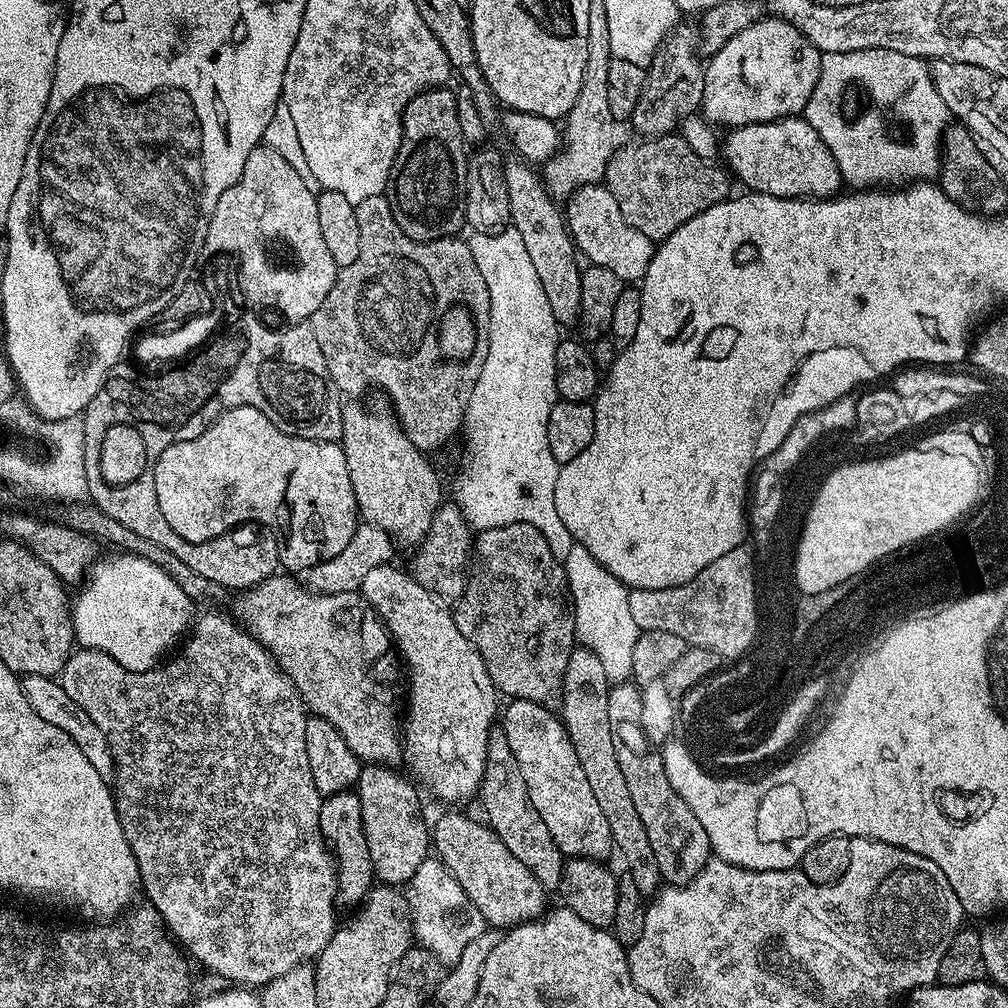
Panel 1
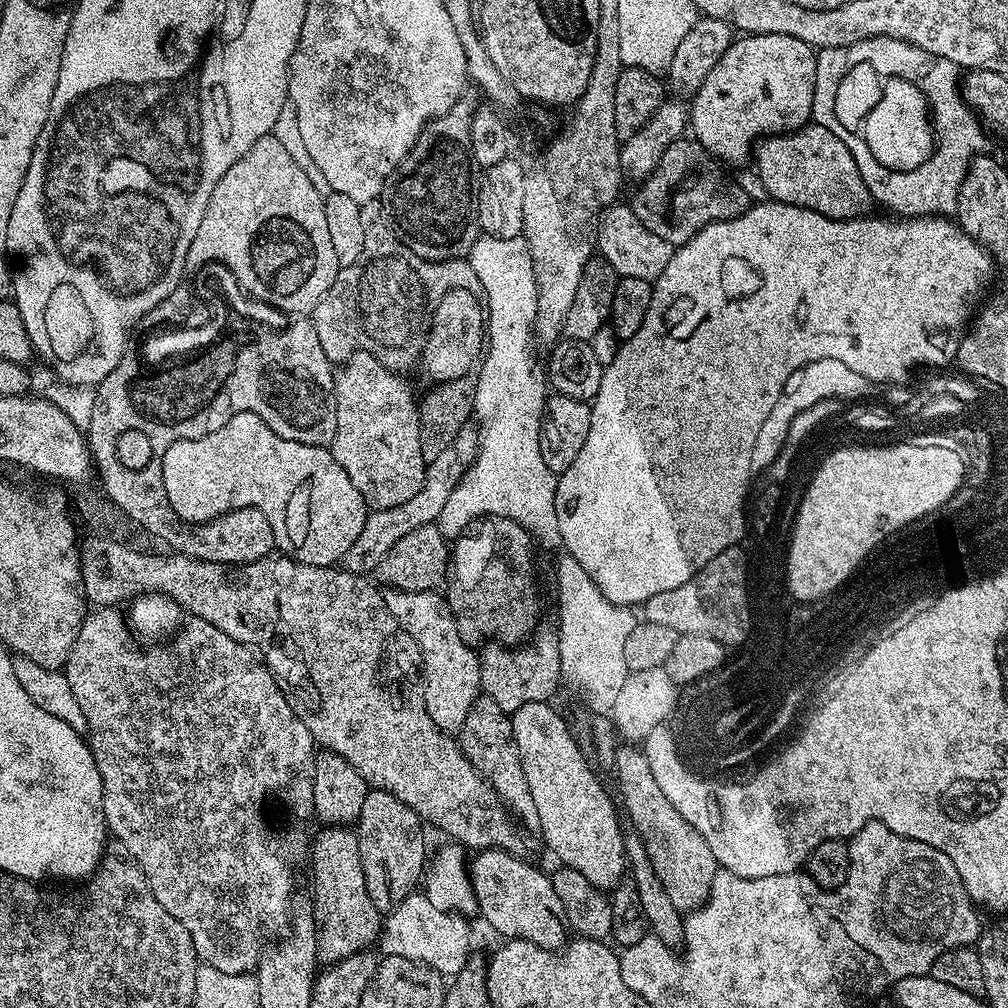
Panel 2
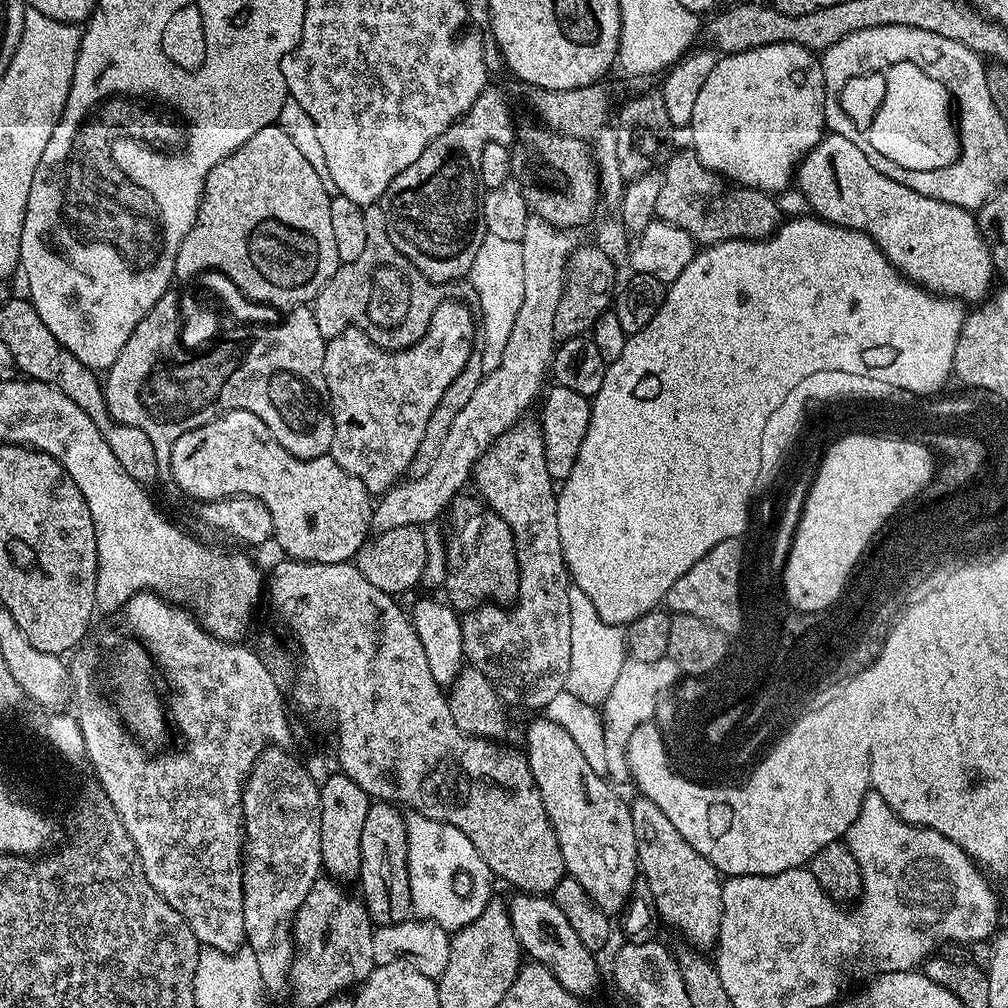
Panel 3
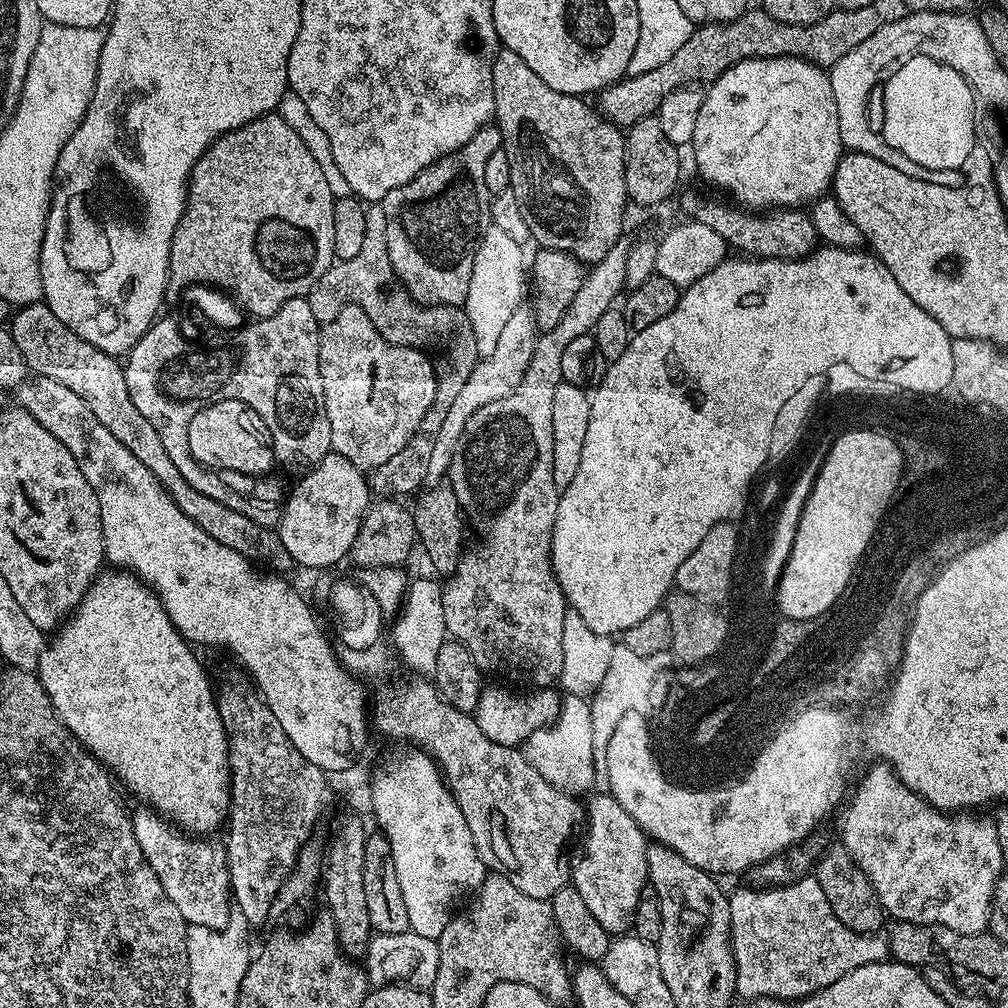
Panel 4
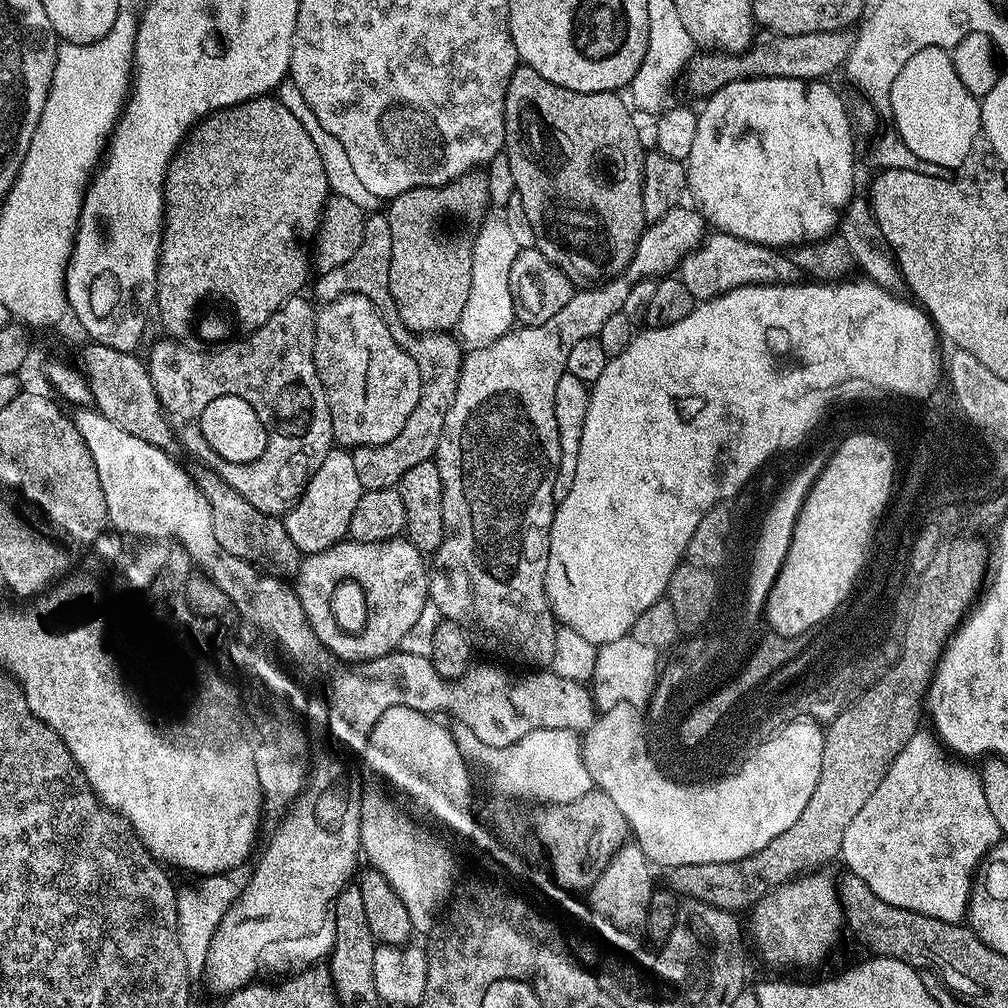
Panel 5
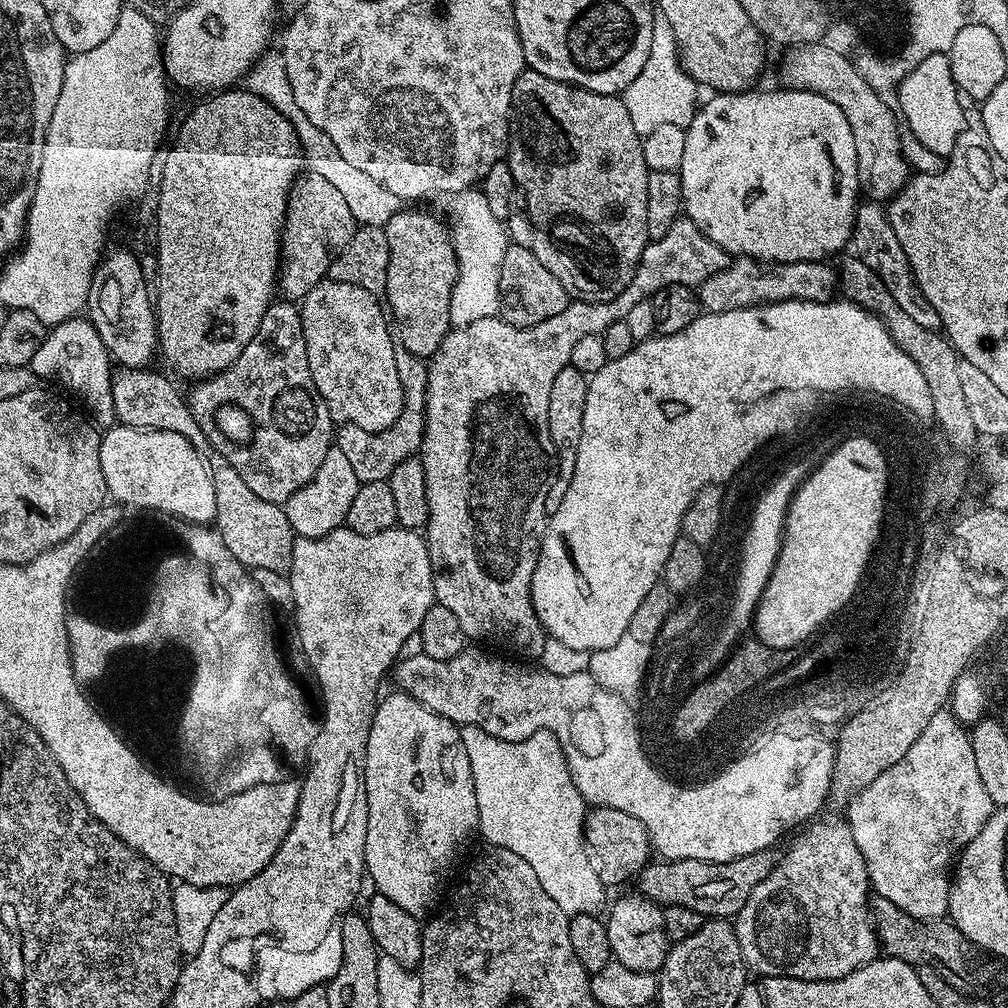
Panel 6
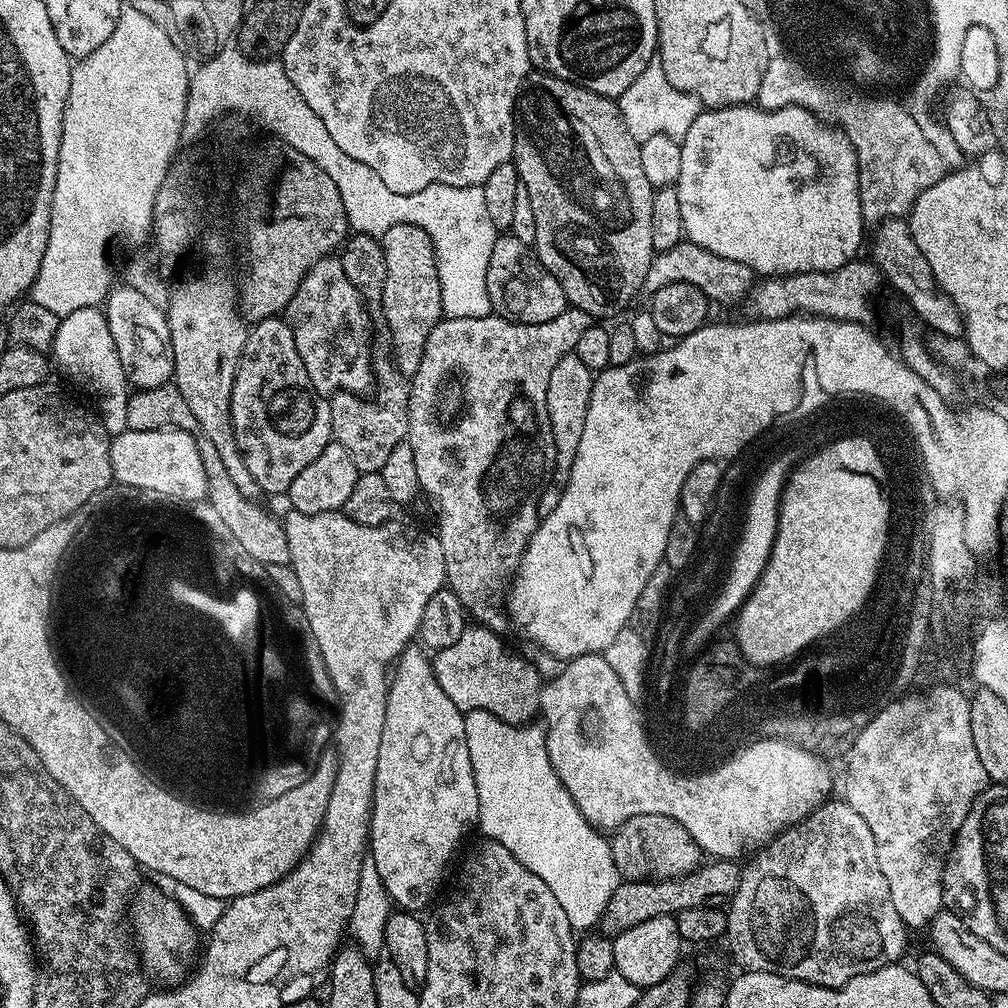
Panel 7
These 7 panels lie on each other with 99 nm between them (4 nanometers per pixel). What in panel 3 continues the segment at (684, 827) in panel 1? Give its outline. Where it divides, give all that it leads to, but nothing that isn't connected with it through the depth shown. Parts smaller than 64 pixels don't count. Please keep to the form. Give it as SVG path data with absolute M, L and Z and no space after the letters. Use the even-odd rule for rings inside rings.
M637 795L630 804L630 818L634 818L634 838L638 850L639 875L648 883L647 895L656 905L656 915L680 932L685 945L697 950L708 950L720 938L722 922L722 874L678 834L670 818L644 796Z

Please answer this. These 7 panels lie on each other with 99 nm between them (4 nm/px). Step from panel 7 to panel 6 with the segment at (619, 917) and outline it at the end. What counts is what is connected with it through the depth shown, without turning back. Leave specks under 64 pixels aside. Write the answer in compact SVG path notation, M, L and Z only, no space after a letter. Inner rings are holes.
M767 848L766 850L758 850L749 856L726 862L665 859L661 859L660 864L649 862L638 873L638 881L640 880L638 892L639 895L647 896L649 900L661 906L670 904L686 906L697 912L701 918L735 918L742 910L742 906L746 906L746 898L750 898L750 894L754 894L754 886L758 886L758 882L762 882L762 878L766 878L766 874L770 874L770 870L774 870L778 859L777 853L774 853L772 848Z

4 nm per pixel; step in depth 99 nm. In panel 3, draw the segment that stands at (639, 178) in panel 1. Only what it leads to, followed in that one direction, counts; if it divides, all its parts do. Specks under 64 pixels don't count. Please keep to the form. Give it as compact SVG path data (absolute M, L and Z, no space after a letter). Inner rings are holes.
M691 150L675 152L667 157L662 168L656 199L659 219L678 226L678 230L686 230L700 246L720 244L724 240L764 240L780 227L782 213L775 195L725 180L702 166Z

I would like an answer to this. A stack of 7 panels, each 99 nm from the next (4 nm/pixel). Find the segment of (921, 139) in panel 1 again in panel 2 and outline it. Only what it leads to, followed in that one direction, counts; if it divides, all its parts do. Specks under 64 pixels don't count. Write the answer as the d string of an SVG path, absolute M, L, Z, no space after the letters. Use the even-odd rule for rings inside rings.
M866 38L862 42L854 42L845 48L822 48L819 49L816 57L816 81L814 82L814 106L812 107L812 120L815 123L826 126L826 130L833 132L841 140L844 136L844 124L835 121L832 112L833 91L836 89L836 80L860 58L872 60L876 68L881 72L893 72L896 75L907 76L909 80L916 81L928 96L932 96L932 104L936 104L936 117L931 120L934 129L935 148L932 156L928 160L926 168L920 168L920 172L908 172L908 176L896 176L896 172L884 172L872 156L868 156L868 148L856 148L856 153L852 155L858 170L862 173L862 180L872 194L873 201L877 205L885 204L888 208L893 208L893 213L904 216L923 216L929 212L932 214L952 214L956 211L956 196L960 192L960 184L964 180L964 175L968 172L968 165L972 163L977 154L983 153L984 148L984 128L985 125L978 119L977 113L969 108L962 95L962 72L957 64L950 62L945 56L935 56L934 54L922 50L905 40L898 38Z

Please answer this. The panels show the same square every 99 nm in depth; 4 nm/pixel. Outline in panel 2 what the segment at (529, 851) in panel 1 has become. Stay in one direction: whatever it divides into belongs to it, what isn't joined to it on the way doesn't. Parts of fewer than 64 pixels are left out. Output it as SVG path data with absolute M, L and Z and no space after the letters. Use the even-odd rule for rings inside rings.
M483 694L477 696L474 706L470 706L470 714L466 714L466 722L460 728L458 743L463 748L466 758L474 766L476 773L483 780L487 780L488 785L495 790L496 796L501 804L508 809L509 813L525 829L528 827L533 834L539 833L538 809L534 807L534 797L530 795L530 785L527 784L526 778L522 774L522 758L518 754L518 742L514 742L514 726L512 725L511 715L504 712L502 706L498 706L498 702L494 702L490 697Z

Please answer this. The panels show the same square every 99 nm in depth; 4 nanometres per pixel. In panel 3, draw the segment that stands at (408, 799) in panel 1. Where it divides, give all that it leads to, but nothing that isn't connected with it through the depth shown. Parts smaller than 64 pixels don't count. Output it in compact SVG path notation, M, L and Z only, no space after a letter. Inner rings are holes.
M391 802L368 805L366 822L362 822L362 866L358 887L368 917L373 925L401 924L413 915L408 877L408 847L406 846L406 816Z

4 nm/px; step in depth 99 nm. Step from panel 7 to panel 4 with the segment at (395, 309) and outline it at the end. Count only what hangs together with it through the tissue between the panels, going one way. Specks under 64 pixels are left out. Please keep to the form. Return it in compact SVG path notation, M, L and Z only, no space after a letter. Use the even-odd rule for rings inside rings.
M495 126L480 128L478 134L474 134L474 138L470 142L463 144L457 152L451 152L448 156L441 156L433 164L426 166L426 170L422 170L414 178L410 178L410 182L390 190L390 194L384 196L382 207L386 214L386 250L390 254L390 262L394 266L396 277L404 284L408 295L417 304L450 304L460 306L463 305L465 298L468 296L470 274L476 268L476 251L480 245L481 238L484 236L484 231L490 226L490 217L492 215L492 197L488 195L486 190L486 161L489 160L490 154L501 151L501 148L499 128Z

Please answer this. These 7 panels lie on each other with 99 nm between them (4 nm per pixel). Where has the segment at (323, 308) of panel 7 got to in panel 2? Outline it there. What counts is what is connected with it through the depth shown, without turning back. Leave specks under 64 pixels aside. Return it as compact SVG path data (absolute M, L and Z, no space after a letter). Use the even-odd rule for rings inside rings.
M455 288L438 302L432 315L432 325L426 338L419 367L436 384L445 384L469 375L477 367L486 348L486 312L479 295L470 290ZM355 352L349 360L339 365L335 373L338 430L334 434L330 451L338 466L350 474L350 482L358 486L358 494L362 494L365 504L372 510L402 506L402 502L414 498L414 494L422 490L424 481L426 461L422 458L420 441L422 408L416 405L416 396L412 393L411 386L396 372L399 371L378 362L378 358L369 352Z

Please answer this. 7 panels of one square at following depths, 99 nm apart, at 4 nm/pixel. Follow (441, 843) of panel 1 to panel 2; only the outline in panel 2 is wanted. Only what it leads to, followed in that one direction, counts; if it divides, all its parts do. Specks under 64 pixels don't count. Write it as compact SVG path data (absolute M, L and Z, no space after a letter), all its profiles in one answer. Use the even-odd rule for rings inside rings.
M486 848L471 857L472 889L479 919L484 919L505 941L525 940L555 952L570 939L566 910L554 891L551 875L501 848Z

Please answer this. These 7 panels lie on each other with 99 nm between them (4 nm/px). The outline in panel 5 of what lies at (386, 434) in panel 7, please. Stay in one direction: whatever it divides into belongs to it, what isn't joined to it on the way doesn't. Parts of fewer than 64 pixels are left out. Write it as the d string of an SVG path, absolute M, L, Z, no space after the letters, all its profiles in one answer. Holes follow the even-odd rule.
M405 331L402 343L406 354L414 358L420 375L420 397L418 406L414 406L414 414L406 418L406 426L402 426L402 434L382 446L366 446L351 449L354 467L358 473L358 482L363 491L396 488L406 470L418 466L418 462L433 459L436 447L442 438L442 426L446 422L446 414L452 405L452 399L458 386L460 367L465 353L460 352L462 344L455 335L448 332L419 332Z

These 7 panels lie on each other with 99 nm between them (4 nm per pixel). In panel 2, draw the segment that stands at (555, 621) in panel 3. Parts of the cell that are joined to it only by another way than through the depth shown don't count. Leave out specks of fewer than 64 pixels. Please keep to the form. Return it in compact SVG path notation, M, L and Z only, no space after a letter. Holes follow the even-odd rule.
M541 627L535 633L536 648L513 648L495 642L487 643L479 653L480 687L506 713L513 713L526 706L526 702L548 702L562 688L562 662L560 661L560 637L555 629Z

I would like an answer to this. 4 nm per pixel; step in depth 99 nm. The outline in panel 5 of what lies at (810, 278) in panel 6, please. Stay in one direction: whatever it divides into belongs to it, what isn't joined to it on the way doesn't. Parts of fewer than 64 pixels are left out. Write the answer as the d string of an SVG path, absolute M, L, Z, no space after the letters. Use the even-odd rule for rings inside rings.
M713 231L692 252L687 252L678 269L678 279L698 302L720 296L747 284L795 284L802 273L794 266L791 255L779 248L767 248L725 232Z

